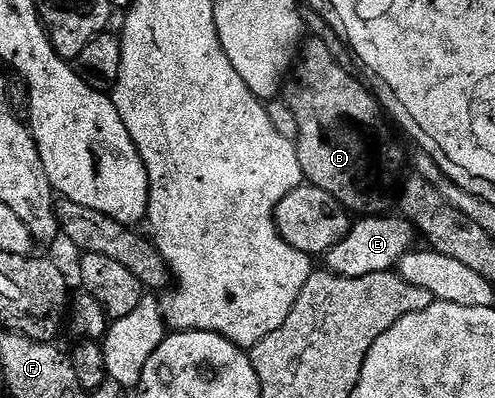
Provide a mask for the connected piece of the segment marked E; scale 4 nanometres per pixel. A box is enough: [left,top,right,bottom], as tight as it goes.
[325,216,417,278]

